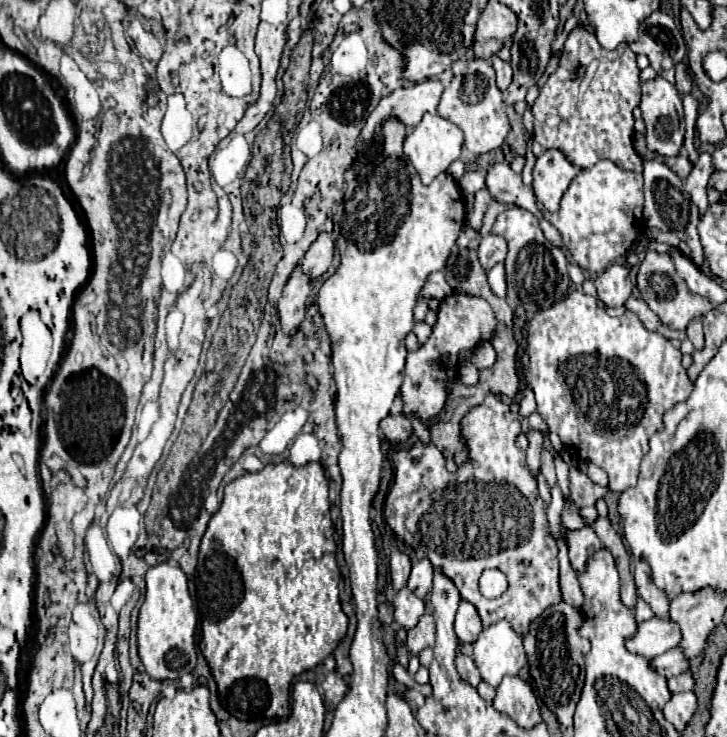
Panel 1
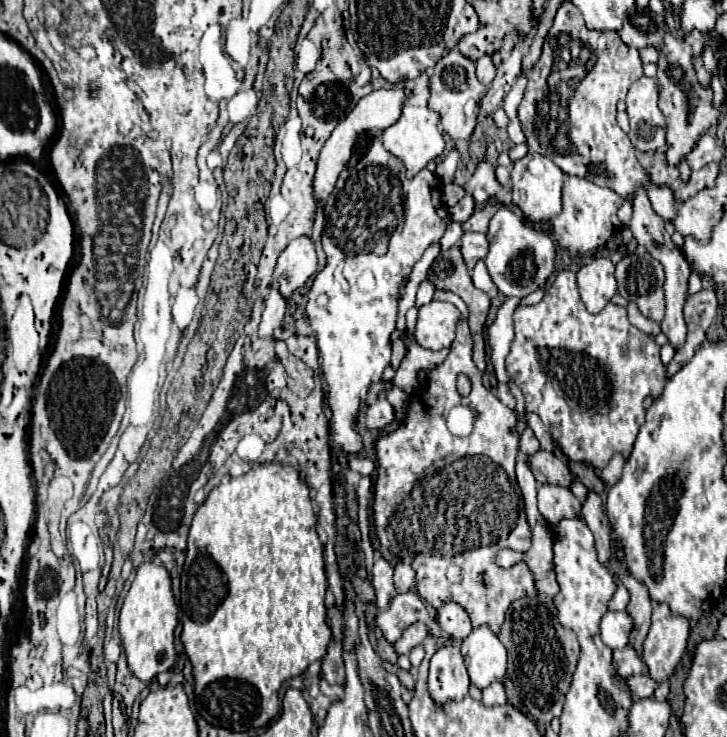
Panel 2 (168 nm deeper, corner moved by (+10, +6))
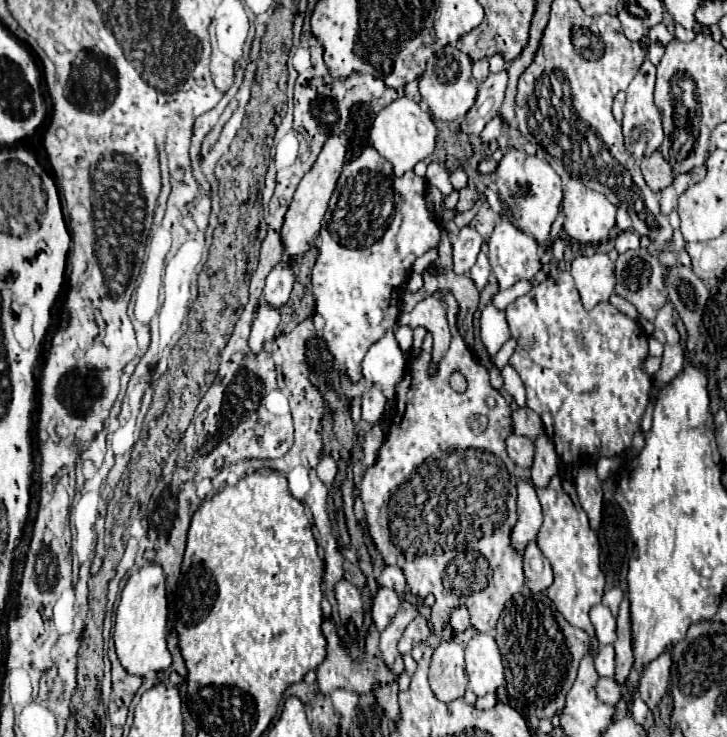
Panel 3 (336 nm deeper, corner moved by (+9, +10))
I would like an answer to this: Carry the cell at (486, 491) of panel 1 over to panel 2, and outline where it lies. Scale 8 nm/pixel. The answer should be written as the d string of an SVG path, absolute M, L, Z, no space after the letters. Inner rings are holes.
M460 320L456 340L452 342L452 352L448 358L428 372L428 386L416 402L410 404L406 420L398 430L378 438L376 456L378 456L378 478L374 484L374 526L380 542L384 544L384 530L390 540L390 550L402 560L410 558L416 570L416 588L418 594L432 606L442 606L450 600L466 606L470 614L472 628L488 624L494 632L500 630L504 616L510 604L524 596L536 594L536 578L524 562L504 570L498 568L494 556L500 548L514 548L526 552L532 544L532 528L528 526L524 514L524 502L520 498L520 488L516 486L514 462L518 454L518 434L514 434L516 412L504 406L490 390L482 384L482 372L472 362L472 336L466 320ZM466 374L472 382L472 392L460 396L456 388L456 378ZM454 406L470 406L476 410L474 430L466 438L452 436L446 428L448 410Z

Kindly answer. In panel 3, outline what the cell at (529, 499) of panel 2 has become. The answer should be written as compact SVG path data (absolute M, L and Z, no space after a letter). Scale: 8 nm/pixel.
M519 480L517 484L517 524L511 532L511 546L519 552L525 550L529 542L537 538L541 528L541 504L533 490L533 484L527 480Z

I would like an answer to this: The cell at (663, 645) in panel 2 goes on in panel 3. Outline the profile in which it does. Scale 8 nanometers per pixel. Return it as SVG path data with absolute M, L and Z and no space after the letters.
M671 646L643 670L639 682L639 696L649 706L649 710L655 710L661 698L667 694L669 670L671 670Z

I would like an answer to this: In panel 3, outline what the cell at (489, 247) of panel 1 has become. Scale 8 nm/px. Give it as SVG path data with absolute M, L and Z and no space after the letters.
M465 226L459 230L457 236L453 236L451 242L453 242L453 270L457 274L467 274L477 260L483 238L477 234L477 230Z

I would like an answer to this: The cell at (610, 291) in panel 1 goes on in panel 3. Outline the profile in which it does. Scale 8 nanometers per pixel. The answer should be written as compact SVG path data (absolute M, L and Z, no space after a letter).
M607 254L579 256L573 260L571 276L581 294L585 310L591 310L599 302L609 300L615 288L615 264Z

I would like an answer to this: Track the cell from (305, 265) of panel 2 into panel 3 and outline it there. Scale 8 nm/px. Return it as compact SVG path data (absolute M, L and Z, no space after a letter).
M281 260L267 276L267 284L263 288L261 302L265 306L281 308L289 300L293 284L295 284L295 266L289 266Z

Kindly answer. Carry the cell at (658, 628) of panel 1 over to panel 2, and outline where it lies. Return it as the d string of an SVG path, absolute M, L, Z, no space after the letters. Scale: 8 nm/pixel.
M606 612L600 622L602 640L612 650L628 646L628 630L632 630L632 618L624 612Z

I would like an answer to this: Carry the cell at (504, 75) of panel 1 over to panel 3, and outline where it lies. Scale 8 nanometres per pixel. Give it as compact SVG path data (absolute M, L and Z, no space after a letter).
M483 58L483 60L473 62L473 78L475 78L477 82L485 82L487 76L489 76L489 64L487 64L487 60Z

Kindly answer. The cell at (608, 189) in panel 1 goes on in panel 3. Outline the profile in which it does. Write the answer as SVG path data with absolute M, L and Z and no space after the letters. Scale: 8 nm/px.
M569 180L563 192L563 230L581 244L597 244L615 226L617 208L599 192L579 180Z

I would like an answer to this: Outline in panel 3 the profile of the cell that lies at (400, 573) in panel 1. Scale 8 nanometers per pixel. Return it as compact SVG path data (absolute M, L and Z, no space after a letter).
M379 588L377 596L375 596L375 602L373 602L373 622L375 622L379 632L383 632L385 626L393 620L393 614L397 612L399 602L401 600L393 590Z

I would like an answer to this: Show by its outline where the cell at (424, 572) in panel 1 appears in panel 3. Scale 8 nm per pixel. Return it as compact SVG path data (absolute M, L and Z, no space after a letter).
M385 566L383 572L377 576L377 586L385 586L385 588L391 588L395 590L397 594L403 594L405 592L405 576L403 576L403 570L397 568L397 566Z

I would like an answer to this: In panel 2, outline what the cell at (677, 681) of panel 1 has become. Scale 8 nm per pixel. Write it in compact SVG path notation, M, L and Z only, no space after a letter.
M644 674L644 676L630 676L628 686L630 686L630 690L634 694L634 702L636 702L640 698L652 696L654 690L658 688L658 682L652 682L652 678L648 678L648 674Z

